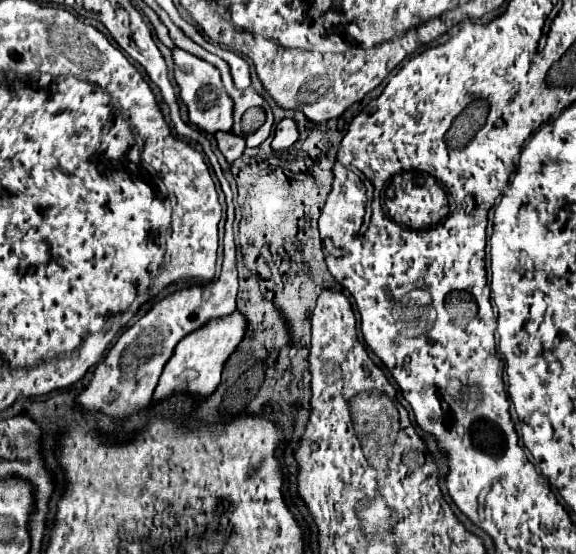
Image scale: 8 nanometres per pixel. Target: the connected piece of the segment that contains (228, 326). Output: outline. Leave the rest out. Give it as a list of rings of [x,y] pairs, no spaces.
[[[235,309],[231,315],[211,319],[197,331],[183,337],[183,341],[179,341],[179,345],[175,347],[175,353],[171,355],[171,359],[165,365],[163,377],[159,379],[153,399],[161,401],[165,397],[171,397],[173,393],[183,393],[183,391],[199,395],[199,397],[211,395],[219,385],[223,363],[235,351],[235,347],[241,343],[245,331],[247,331],[247,317],[239,309]]]

